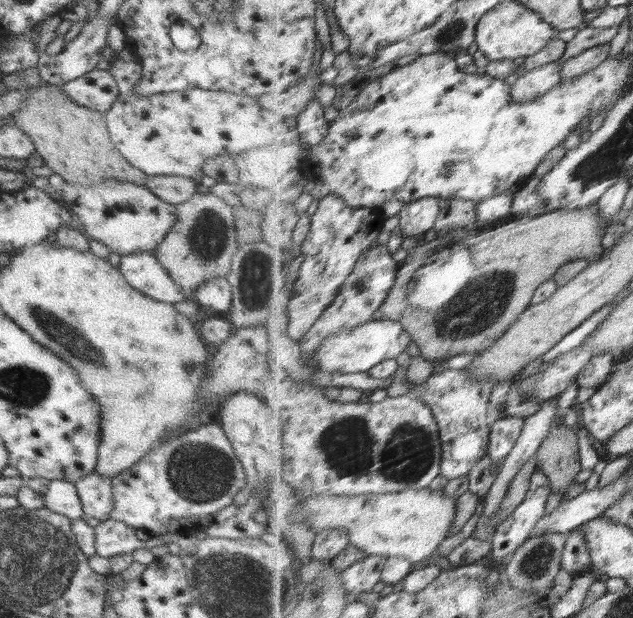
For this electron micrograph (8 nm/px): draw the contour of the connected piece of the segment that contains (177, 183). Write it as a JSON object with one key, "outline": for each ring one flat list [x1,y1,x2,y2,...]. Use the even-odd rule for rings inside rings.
{"outline":[[148,176,145,186,155,196,172,205,188,201,197,192,198,187,194,180,179,176]]}

